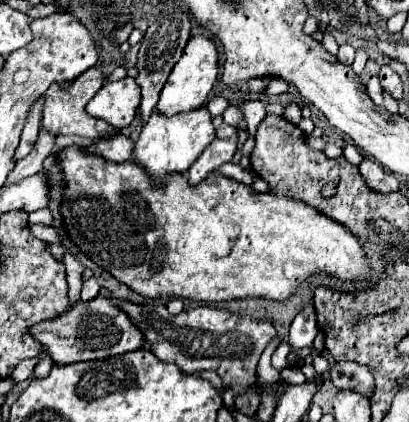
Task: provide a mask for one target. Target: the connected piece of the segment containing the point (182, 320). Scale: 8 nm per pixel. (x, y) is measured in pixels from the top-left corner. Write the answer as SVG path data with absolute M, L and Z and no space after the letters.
M116 302L116 304L128 316L132 316L132 322L144 334L146 344L152 350L152 354L156 354L164 362L172 362L172 364L180 366L180 370L184 370L186 374L194 374L200 370L214 370L222 378L224 390L232 390L234 396L240 396L248 388L256 386L256 366L260 360L260 354L266 348L266 344L276 336L276 328L272 326L270 320L254 320L250 316L238 316L234 312L220 310L220 308L198 306L198 308L184 310L178 316L172 316L172 314L168 314L166 306L138 306L138 304L130 304L130 302Z

